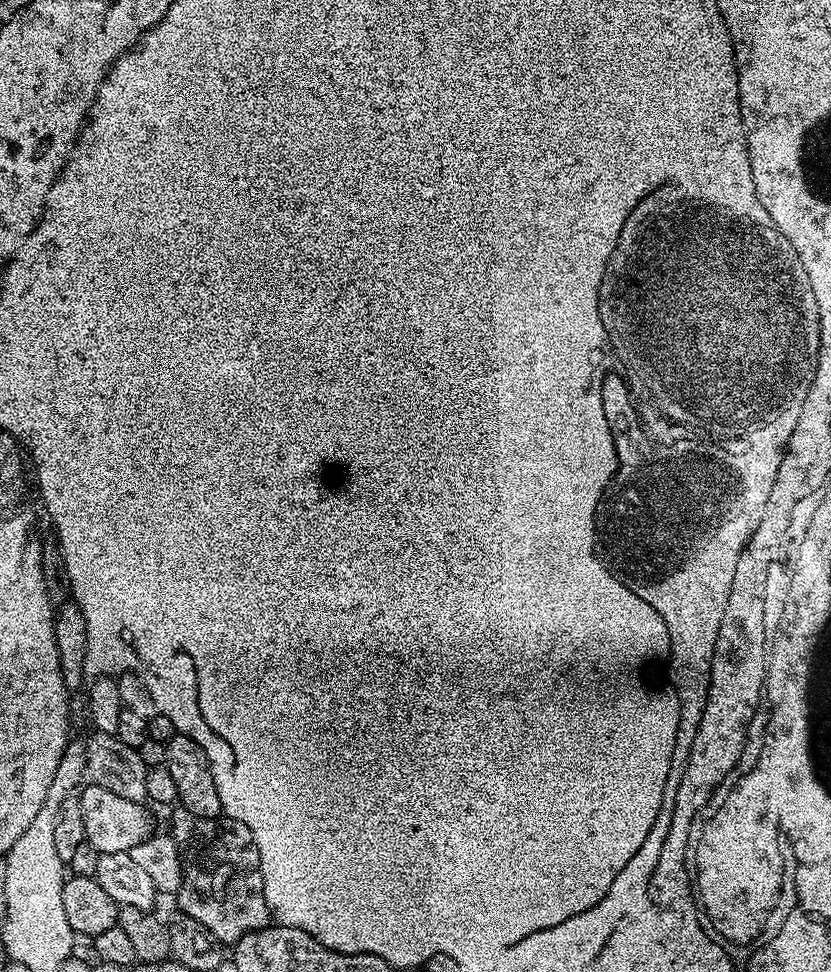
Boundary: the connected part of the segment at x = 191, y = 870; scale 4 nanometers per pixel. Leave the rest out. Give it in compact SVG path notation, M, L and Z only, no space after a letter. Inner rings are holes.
M179 806L173 807L171 812L170 835L184 864L184 877L178 893L179 911L194 918L194 922L202 922L202 926L206 926L210 934L225 946L234 946L246 934L268 927L273 914L266 902L254 834L250 834L242 822L223 814L198 818L198 814L190 814L190 810Z

